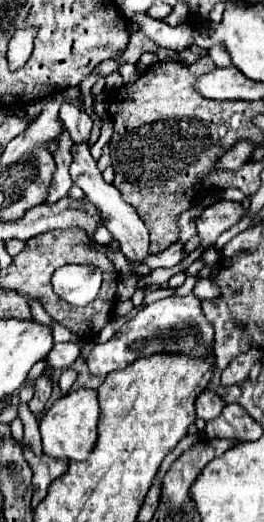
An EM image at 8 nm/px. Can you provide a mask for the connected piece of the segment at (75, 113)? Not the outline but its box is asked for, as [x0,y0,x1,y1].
[59,102,93,142]

